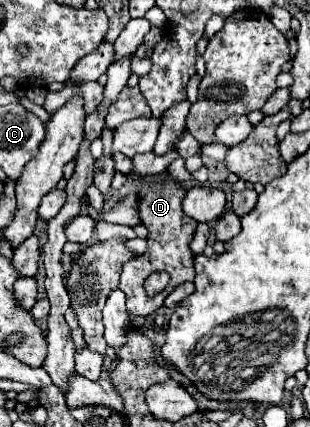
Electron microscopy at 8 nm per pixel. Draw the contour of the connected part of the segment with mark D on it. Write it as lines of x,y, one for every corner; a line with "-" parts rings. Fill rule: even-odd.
168,180
168,182
156,182
156,184
144,184
138,192
138,210
140,210
140,222
148,228
148,248
144,254
132,258
130,262
126,262
122,276
120,276
120,290
126,294
126,308
128,314
132,316
150,316
154,314
164,298
182,282
192,282
194,280
194,252
190,250
190,240
196,232
198,222
194,222
194,218
188,218
182,210
182,198
184,198
186,190
182,188
180,182
-
164,270
170,274
170,282
168,286
156,294
154,298
148,298
144,292
144,280
148,278
148,274

